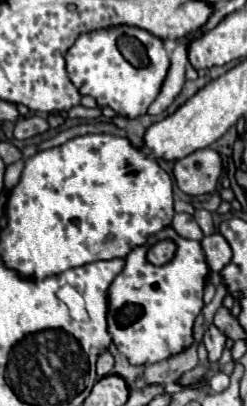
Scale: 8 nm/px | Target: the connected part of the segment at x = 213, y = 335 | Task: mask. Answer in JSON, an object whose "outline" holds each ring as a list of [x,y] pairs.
{"outline":[[[210,325],[204,335],[204,345],[208,349],[208,363],[216,363],[222,357],[222,351],[226,347],[226,335],[216,329],[216,325]]]}

